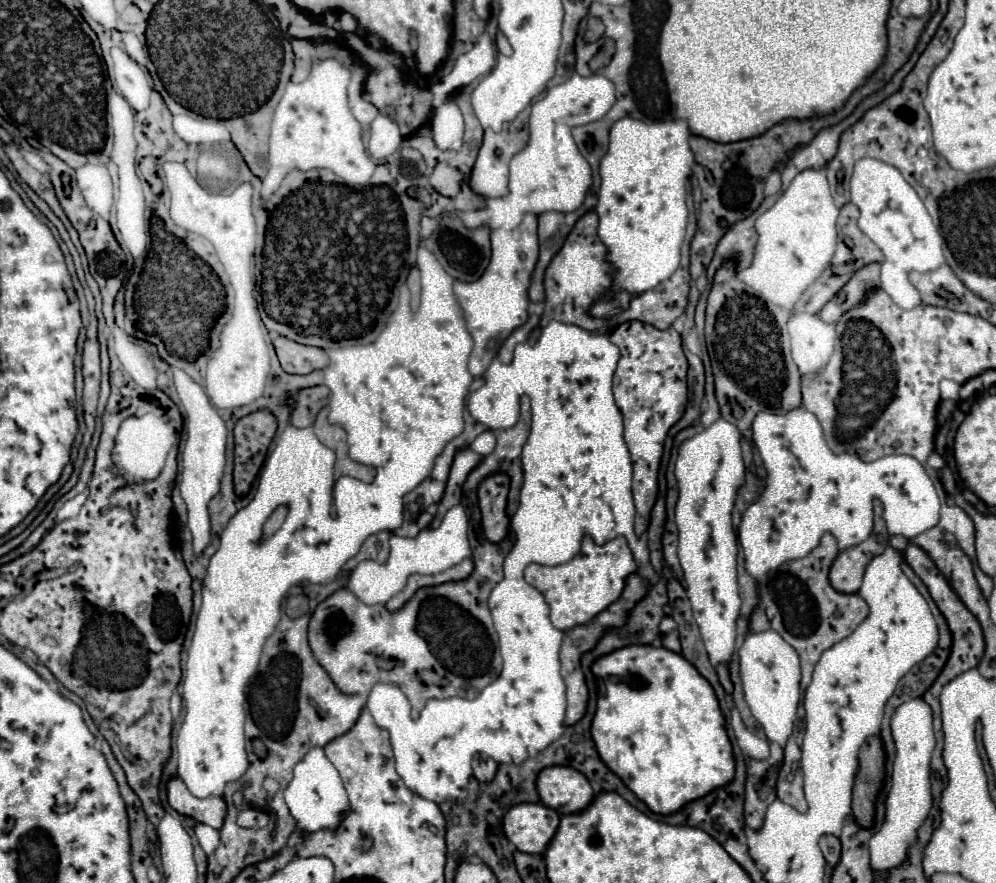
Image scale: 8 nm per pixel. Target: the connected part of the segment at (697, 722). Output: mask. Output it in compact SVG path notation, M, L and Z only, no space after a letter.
M628 646L596 660L592 672L606 688L606 696L598 698L596 716L592 720L592 738L596 740L600 758L652 812L662 816L678 812L682 806L734 780L732 744L714 688L684 656L668 648Z

